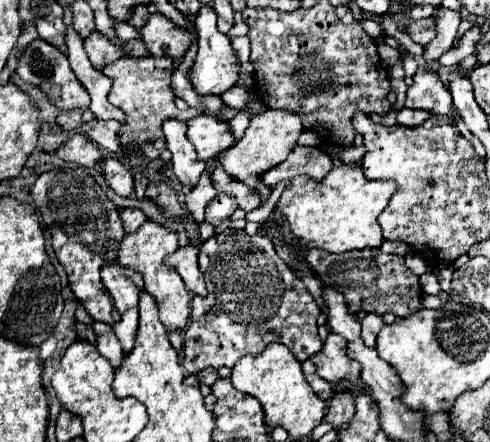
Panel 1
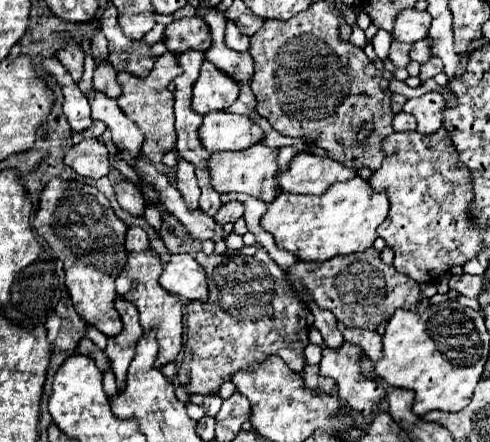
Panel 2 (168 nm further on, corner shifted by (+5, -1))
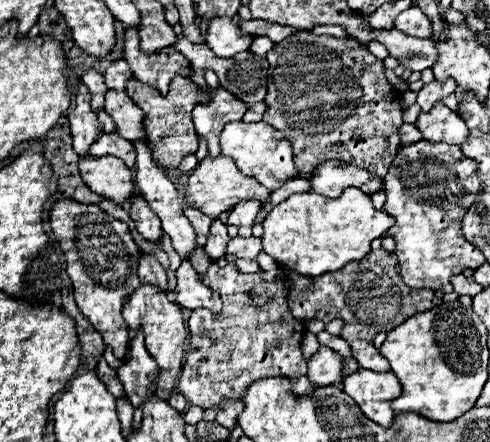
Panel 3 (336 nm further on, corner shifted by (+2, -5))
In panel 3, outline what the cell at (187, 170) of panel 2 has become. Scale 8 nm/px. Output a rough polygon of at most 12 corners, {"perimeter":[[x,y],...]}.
{"perimeter":[[184,208],[186,218],[204,246],[210,234],[212,218],[196,208]]}

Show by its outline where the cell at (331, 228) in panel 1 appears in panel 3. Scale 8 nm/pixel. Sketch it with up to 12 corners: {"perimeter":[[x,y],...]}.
{"perimeter":[[346,188],[292,194],[262,244],[290,274],[358,262],[394,218]]}

